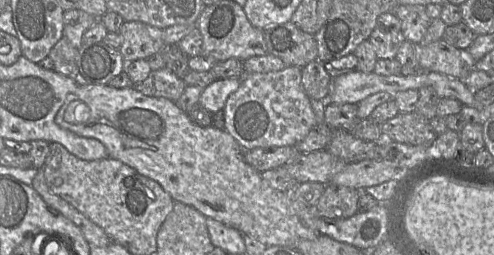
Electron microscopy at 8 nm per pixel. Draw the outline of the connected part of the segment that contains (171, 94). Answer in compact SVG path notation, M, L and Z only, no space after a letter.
M167 68L150 72L141 83L132 87L149 97L163 97L176 102L186 88L183 79L176 76Z

